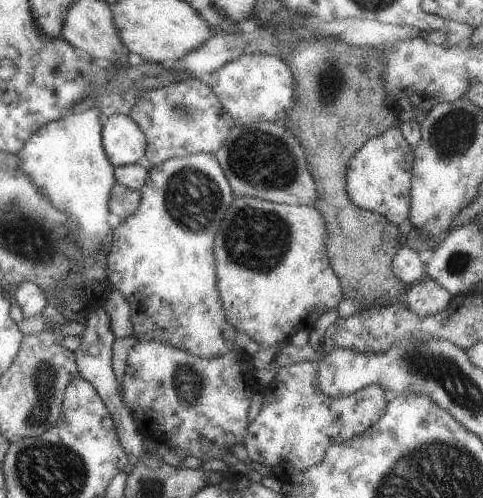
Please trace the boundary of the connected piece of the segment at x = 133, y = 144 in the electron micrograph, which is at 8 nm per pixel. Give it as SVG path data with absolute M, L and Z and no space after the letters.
M125 114L112 115L103 121L102 142L112 166L141 161L147 147L144 131Z

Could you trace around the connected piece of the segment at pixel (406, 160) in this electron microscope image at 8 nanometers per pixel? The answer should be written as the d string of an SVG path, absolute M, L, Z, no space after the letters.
M389 128L371 138L352 156L345 174L350 202L361 209L384 215L395 225L402 224L409 218L412 167L413 148L406 142L400 128Z

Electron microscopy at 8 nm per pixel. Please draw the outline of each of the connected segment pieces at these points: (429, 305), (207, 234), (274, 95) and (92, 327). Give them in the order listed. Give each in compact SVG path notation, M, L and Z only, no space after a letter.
M425 276L422 281L409 285L401 299L412 313L419 317L430 317L443 311L452 297L448 290Z
M197 152L183 157L172 157L167 161L161 162L158 166L149 168L148 180L140 190L141 203L139 204L139 208L130 217L123 220L116 220L113 235L111 236L111 245L107 252L108 256L106 256L107 268L112 272L108 278L110 284L112 284L114 290L122 292L124 298L131 306L133 336L138 336L140 341L158 340L200 358L219 357L234 350L237 333L237 330L231 324L228 324L228 321L225 319L219 292L216 288L216 278L214 278L216 276L216 264L214 264L214 256L210 254L212 246L214 246L214 238L216 238L218 228L222 224L222 218L224 218L224 214L226 214L228 206L230 206L230 200L232 200L232 188L230 188L230 184L226 180L222 168L218 166L214 154Z
M254 53L239 56L218 70L200 77L218 97L224 110L236 124L254 121L285 120L287 110L295 105L295 80L288 65L274 55Z
M94 308L88 314L86 318L86 330L81 334L81 343L74 351L75 363L79 370L79 376L87 379L104 401L108 412L113 418L113 423L116 425L116 432L124 450L143 459L147 456L146 448L143 444L144 438L138 432L137 422L131 417L130 411L124 404L123 396L120 390L118 390L120 388L118 380L116 379L116 375L114 375L114 371L112 371L112 344L114 344L115 336L111 329L110 319L110 315L105 308Z

